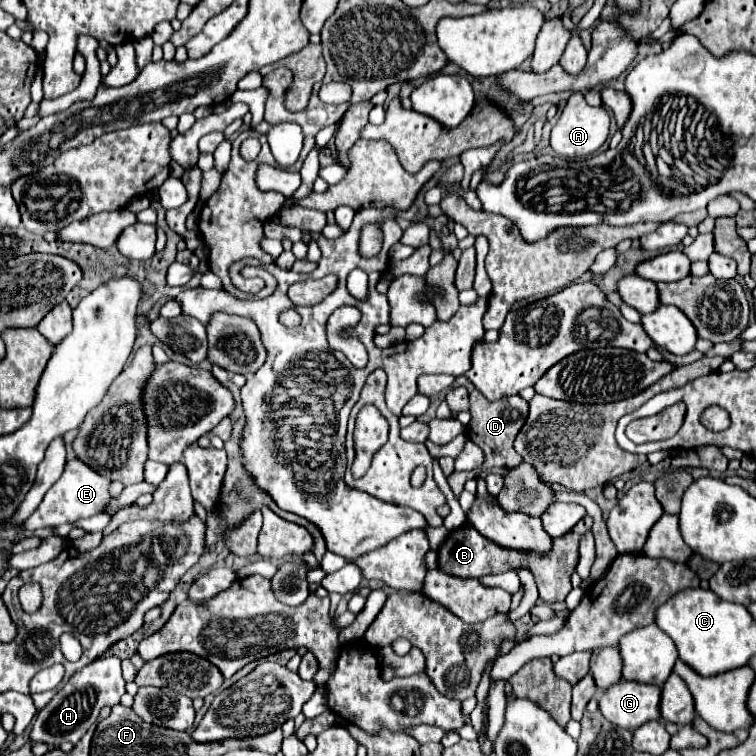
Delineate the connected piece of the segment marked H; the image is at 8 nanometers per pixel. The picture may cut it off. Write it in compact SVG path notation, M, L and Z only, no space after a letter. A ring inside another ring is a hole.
M100 657L74 673L70 681L52 697L52 701L34 717L34 725L30 731L30 739L34 743L42 741L50 747L56 747L64 741L78 743L82 735L90 729L90 725L98 719L98 713L104 705L118 705L120 697L126 693L126 681L122 677L120 659L118 657Z

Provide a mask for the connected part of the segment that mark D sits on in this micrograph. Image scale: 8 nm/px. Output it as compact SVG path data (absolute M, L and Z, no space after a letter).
M472 391L470 393L470 415L472 415L472 421L468 425L468 439L472 439L476 445L482 447L484 455L486 455L486 461L480 469L474 469L474 471L464 471L464 473L458 473L454 471L450 477L448 477L448 485L454 493L454 497L458 499L460 493L464 491L464 483L466 479L470 477L480 477L480 473L485 470L494 469L494 467L514 467L518 463L522 463L522 457L514 451L514 439L516 435L520 433L520 429L524 427L526 419L528 419L528 401L524 401L520 395L512 395L512 397L504 397L504 399L498 399L498 401L488 401L480 391Z

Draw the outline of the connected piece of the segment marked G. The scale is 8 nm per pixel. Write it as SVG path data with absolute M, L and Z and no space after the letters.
M620 679L602 693L598 703L602 715L610 723L634 731L646 721L660 719L660 697L662 691L656 685L642 685Z

